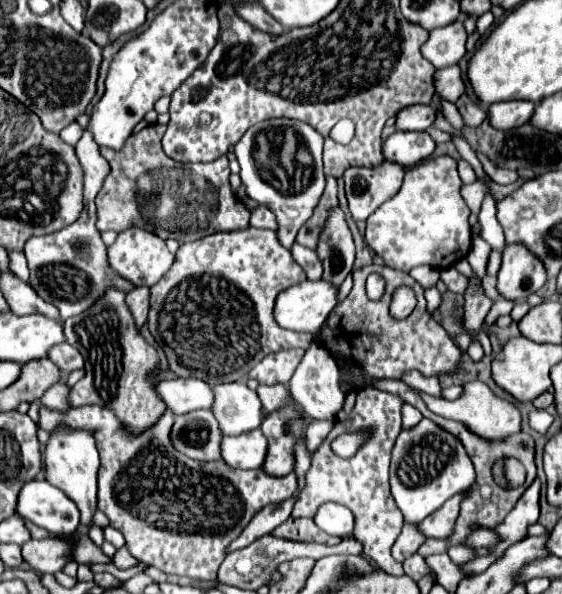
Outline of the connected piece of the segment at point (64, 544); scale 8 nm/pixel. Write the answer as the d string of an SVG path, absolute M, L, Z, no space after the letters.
M61 538L29 540L23 546L23 558L37 572L59 572L71 560L71 542Z

